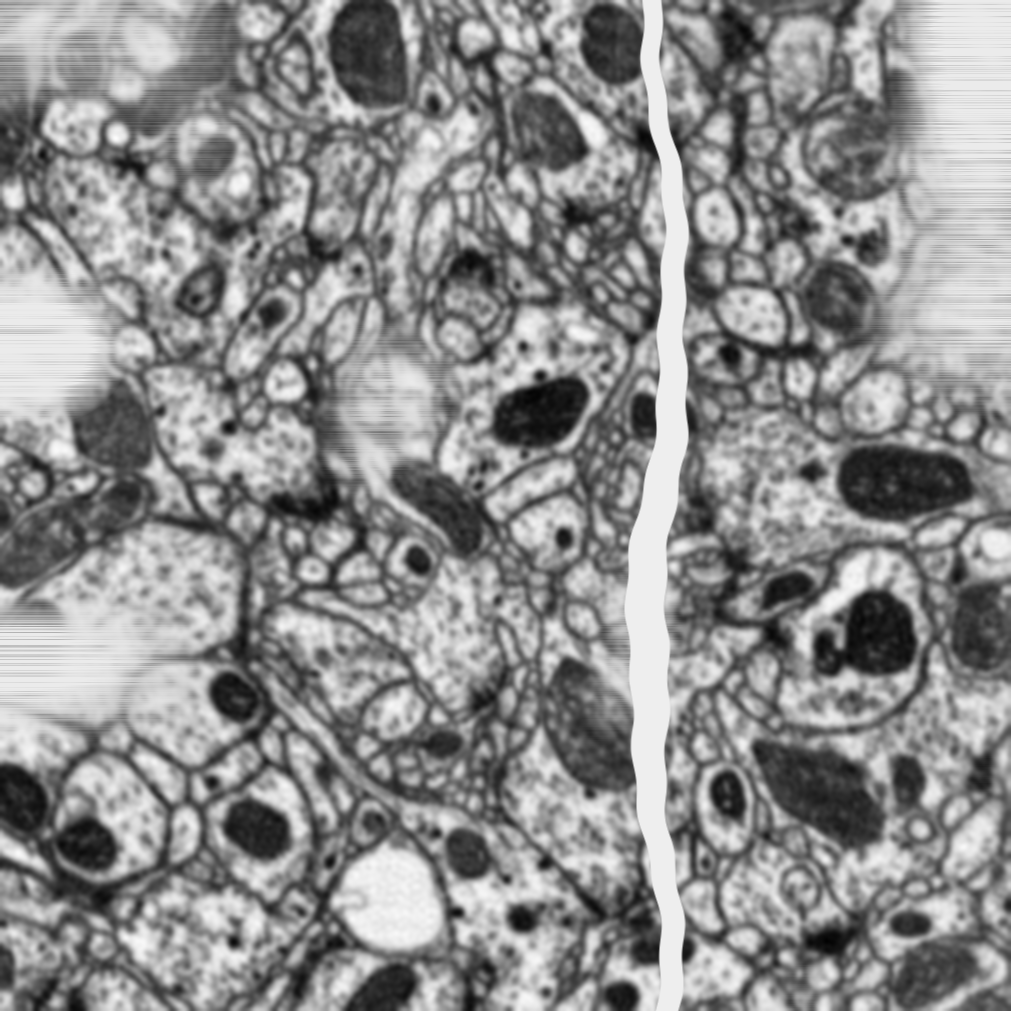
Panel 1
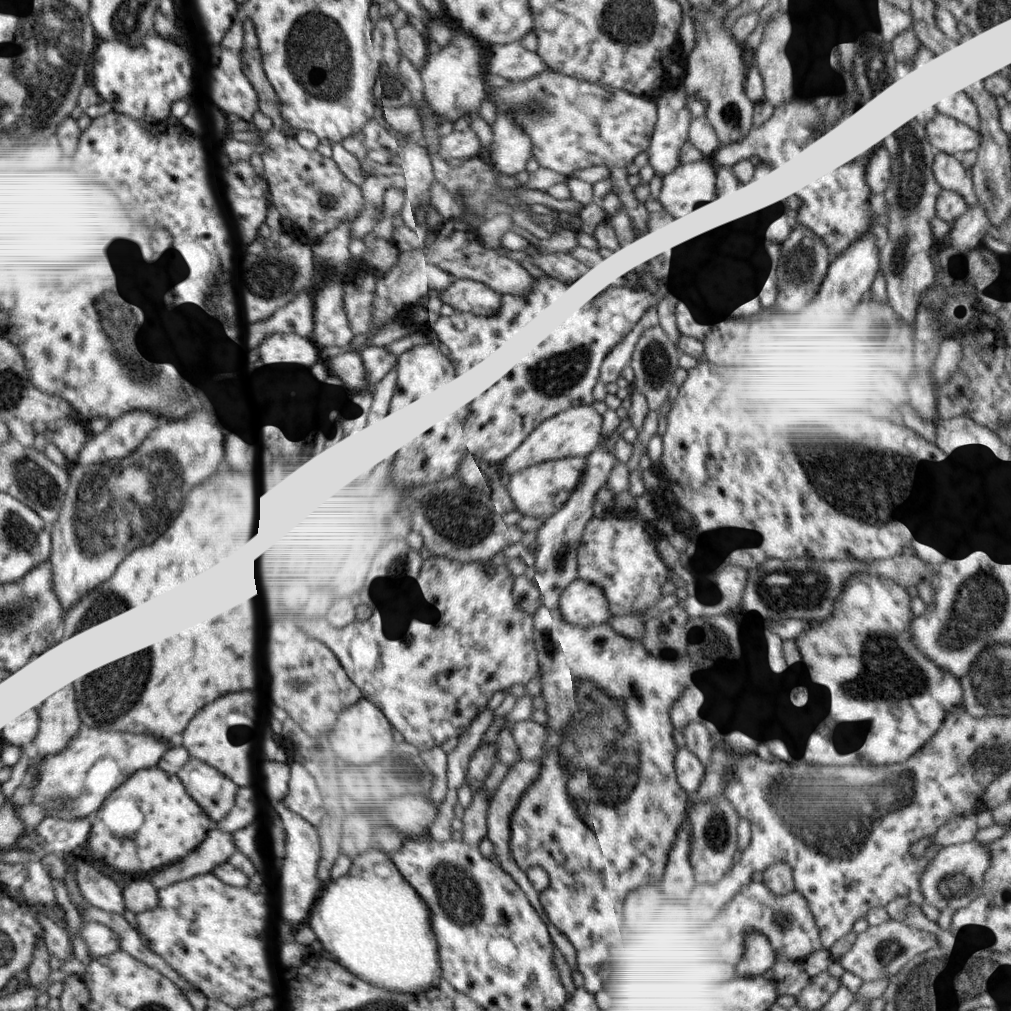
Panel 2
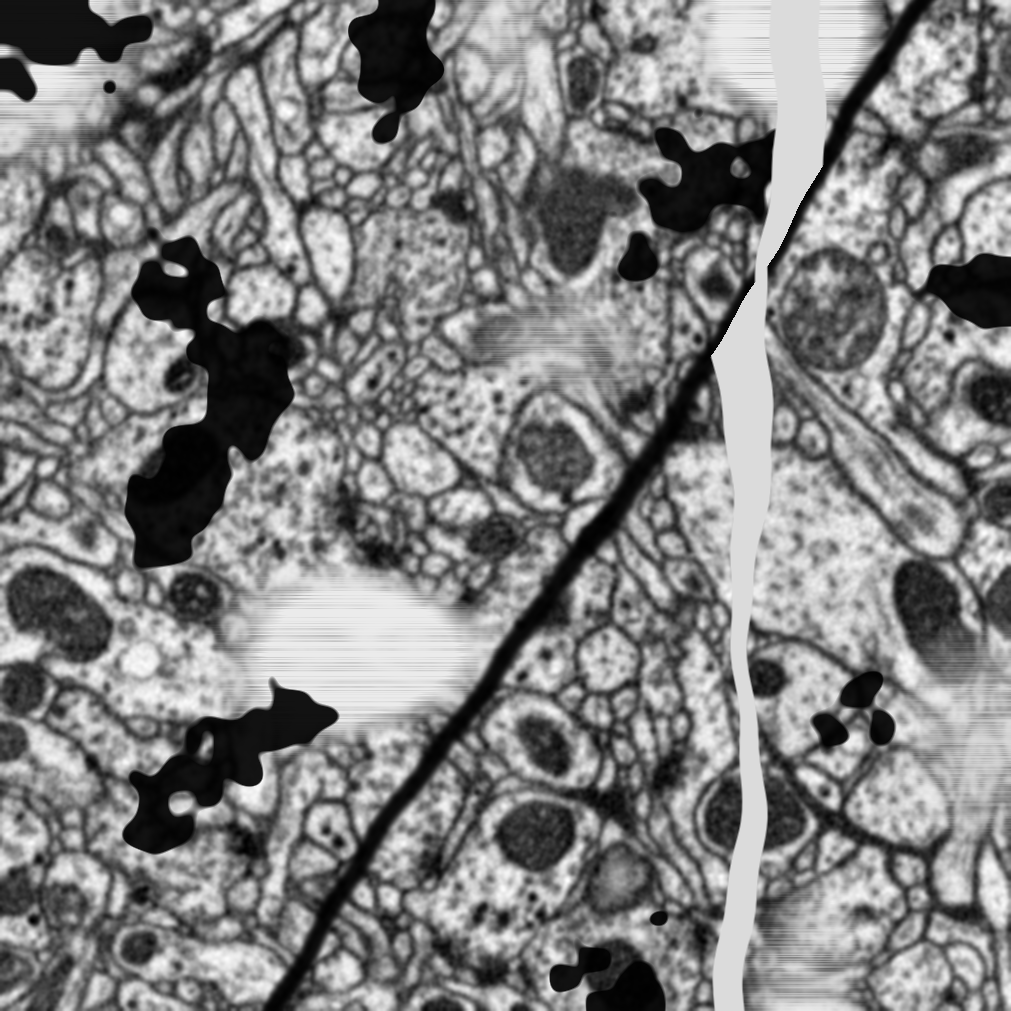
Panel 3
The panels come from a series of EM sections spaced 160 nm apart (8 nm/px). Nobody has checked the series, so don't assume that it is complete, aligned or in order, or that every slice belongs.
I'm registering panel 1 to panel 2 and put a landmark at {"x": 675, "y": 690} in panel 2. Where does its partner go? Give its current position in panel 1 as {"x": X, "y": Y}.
{"x": 684, "y": 687}

